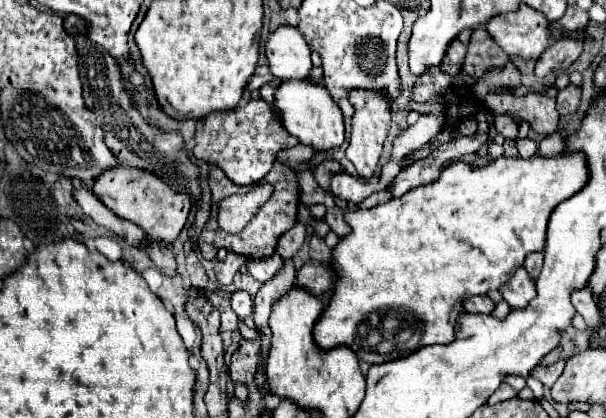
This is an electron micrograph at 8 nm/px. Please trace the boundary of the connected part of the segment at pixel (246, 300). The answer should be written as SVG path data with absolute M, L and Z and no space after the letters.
M236 291L232 293L232 311L240 317L240 319L246 319L254 313L254 303L252 303L252 297L246 293L246 291Z

